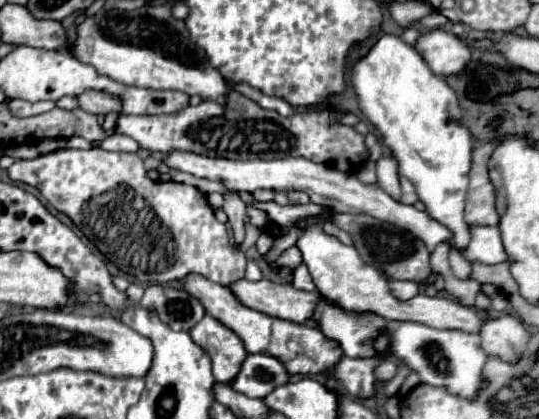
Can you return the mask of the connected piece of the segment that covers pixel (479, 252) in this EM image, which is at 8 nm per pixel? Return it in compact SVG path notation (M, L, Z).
M468 226L468 228L470 228L470 244L464 250L460 250L460 254L468 262L500 264L508 260L498 226Z

